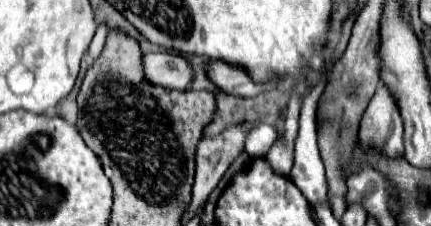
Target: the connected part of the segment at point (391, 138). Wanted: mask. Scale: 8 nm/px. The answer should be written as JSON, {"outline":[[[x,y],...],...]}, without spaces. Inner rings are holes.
{"outline":[[[377,86],[361,124],[359,138],[363,146],[379,146],[387,156],[403,154],[403,120],[385,86]]]}

